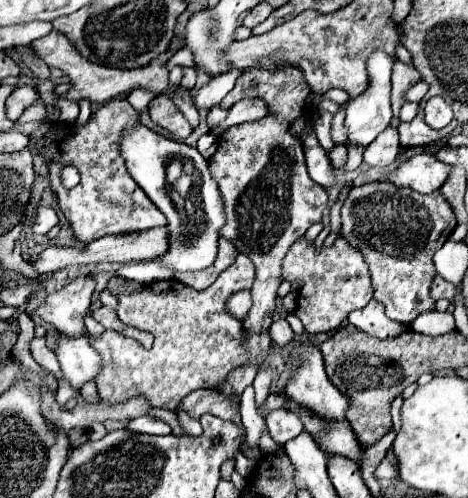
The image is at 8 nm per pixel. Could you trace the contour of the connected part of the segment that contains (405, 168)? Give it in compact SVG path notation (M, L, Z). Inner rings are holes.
M417 154L399 164L391 182L409 186L421 194L429 194L439 190L445 184L449 172L451 172L451 166L445 162L439 162L435 154Z

